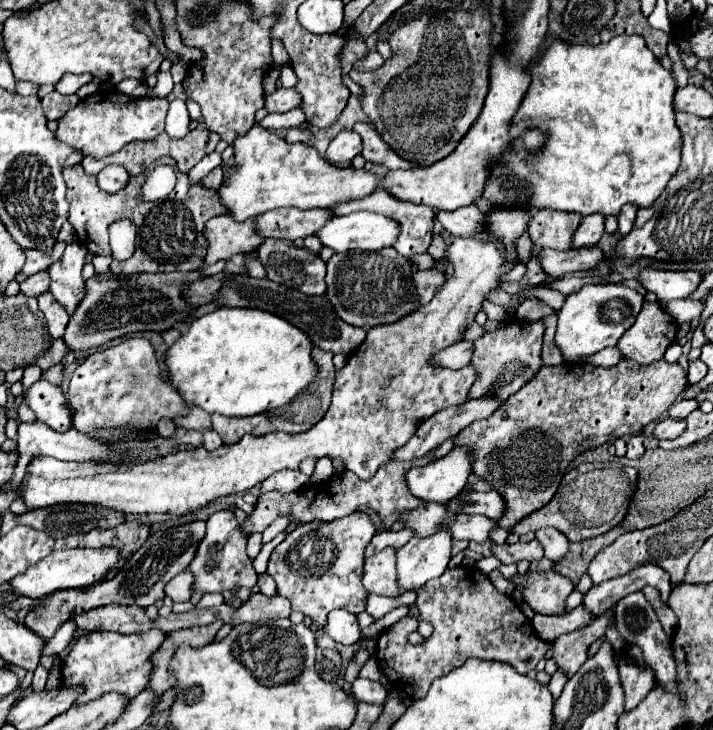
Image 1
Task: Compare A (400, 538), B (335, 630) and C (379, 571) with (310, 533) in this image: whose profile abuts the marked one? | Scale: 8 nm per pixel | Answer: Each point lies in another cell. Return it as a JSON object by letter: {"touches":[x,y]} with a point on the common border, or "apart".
{"A":{"touches":[369,543]},"B":{"touches":[335,609]},"C":{"touches":[362,578]}}

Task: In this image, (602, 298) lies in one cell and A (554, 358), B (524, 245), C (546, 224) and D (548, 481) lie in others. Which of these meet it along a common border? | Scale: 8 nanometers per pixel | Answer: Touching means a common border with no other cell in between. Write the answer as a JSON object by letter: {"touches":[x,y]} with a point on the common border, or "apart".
{"A":{"touches":[554,340]},"B":"apart","C":"apart","D":{"touches":[573,362]}}

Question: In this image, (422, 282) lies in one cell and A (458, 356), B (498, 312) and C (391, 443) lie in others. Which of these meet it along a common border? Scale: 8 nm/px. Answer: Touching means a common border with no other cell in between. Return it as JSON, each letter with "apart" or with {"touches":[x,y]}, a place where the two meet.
{"A":"apart","B":"apart","C":{"touches":[438,288]}}

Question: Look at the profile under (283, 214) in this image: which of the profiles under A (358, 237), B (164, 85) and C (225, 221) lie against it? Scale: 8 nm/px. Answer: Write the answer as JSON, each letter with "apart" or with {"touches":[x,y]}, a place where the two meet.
{"A":{"touches":[322,224]},"B":"apart","C":{"touches":[256,230]}}

